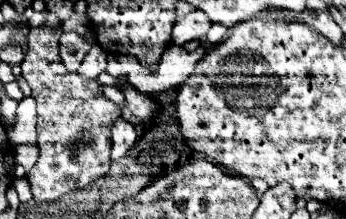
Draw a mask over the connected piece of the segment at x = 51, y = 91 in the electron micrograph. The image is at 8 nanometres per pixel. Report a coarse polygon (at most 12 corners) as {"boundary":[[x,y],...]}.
{"boundary":[[58,17],[30,29],[22,77],[40,157],[26,177],[56,201],[108,173],[120,107],[58,61]]}

